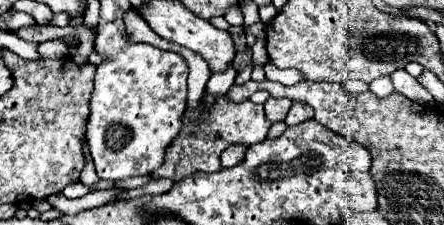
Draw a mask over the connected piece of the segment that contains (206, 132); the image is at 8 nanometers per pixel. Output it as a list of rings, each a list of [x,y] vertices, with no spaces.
[[[225,96],[217,98],[211,108],[211,114],[205,118],[205,122],[197,124],[203,108],[205,108],[203,104],[193,112],[187,108],[185,128],[181,128],[181,136],[177,136],[177,140],[173,140],[173,144],[169,146],[165,164],[161,168],[157,168],[157,172],[153,172],[153,178],[171,178],[173,182],[177,182],[197,170],[217,172],[219,156],[229,144],[245,144],[245,146],[255,144],[259,140],[265,140],[267,132],[271,128],[271,122],[267,120],[263,106],[253,104],[251,100],[235,104],[235,102],[229,102]]]

